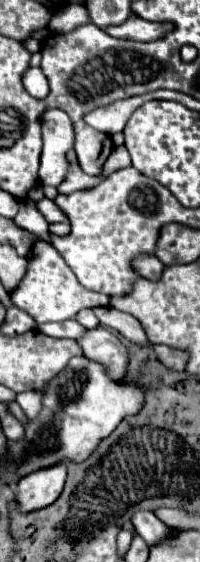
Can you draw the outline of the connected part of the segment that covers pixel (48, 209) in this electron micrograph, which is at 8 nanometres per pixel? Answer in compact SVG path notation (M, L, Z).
M42 199L42 201L38 201L36 205L38 205L40 213L46 217L48 223L54 223L54 221L64 221L64 223L68 223L68 221L70 221L68 215L64 215L64 211L62 211L52 199Z

